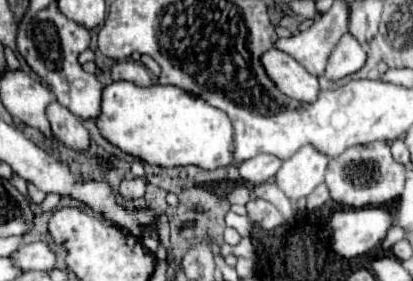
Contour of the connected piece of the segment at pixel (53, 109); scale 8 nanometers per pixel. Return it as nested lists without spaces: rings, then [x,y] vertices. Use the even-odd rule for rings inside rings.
[[[51,101],[47,107],[47,119],[51,123],[51,131],[55,139],[61,141],[65,147],[73,151],[85,151],[89,147],[87,129],[71,111],[67,111],[67,107],[63,107],[57,101]]]

